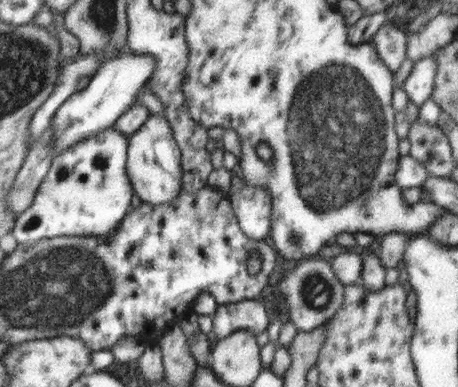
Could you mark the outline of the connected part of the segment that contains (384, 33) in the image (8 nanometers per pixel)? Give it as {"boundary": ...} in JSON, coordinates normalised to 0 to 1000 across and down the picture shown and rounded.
{"boundary":[[[845,54],[808,93],[808,111],[823,127],[823,142],[849,173],[852,186],[865,186],[886,145],[886,88]]]}

